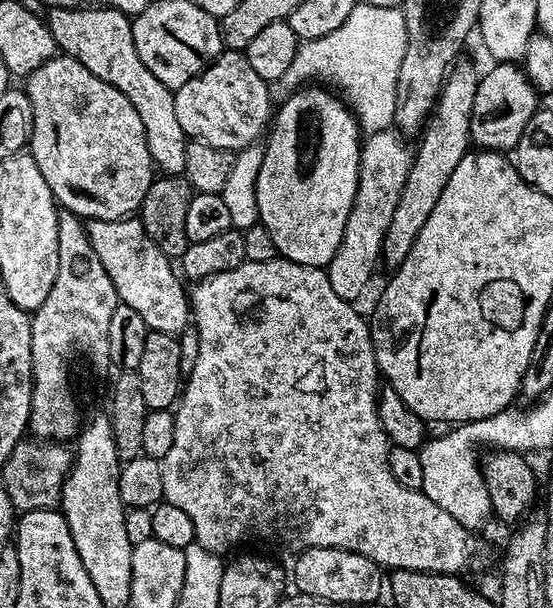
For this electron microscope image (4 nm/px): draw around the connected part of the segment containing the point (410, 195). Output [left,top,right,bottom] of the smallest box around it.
[381,58,479,269]

